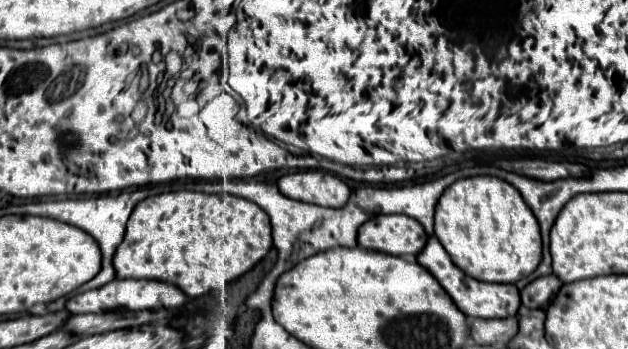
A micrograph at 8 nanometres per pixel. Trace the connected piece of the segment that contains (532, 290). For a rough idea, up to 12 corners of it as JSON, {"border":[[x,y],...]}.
{"border":[[554,275],[538,277],[522,291],[522,305],[546,309],[562,287]]}

